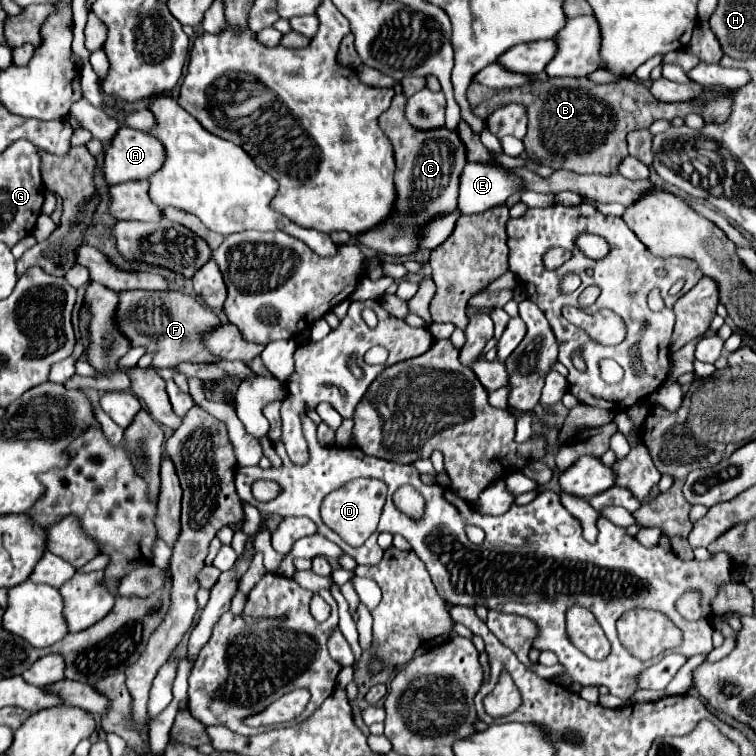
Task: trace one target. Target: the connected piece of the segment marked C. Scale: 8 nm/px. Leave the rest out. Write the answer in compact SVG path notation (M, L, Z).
M402 95L400 101L394 101L388 109L380 115L380 129L384 131L384 135L388 137L388 141L394 147L394 159L396 159L396 173L394 173L394 187L396 187L396 201L392 207L392 213L388 215L388 219L384 219L384 223L378 223L376 227L360 233L356 237L358 243L374 249L380 255L394 255L394 257L406 257L412 253L418 253L422 247L422 231L424 227L434 221L440 215L448 215L456 209L456 195L458 195L458 179L462 173L462 167L466 165L466 151L464 145L458 137L456 131L448 131L448 129L436 129L436 131L416 131L406 119L404 119L404 103L402 103Z

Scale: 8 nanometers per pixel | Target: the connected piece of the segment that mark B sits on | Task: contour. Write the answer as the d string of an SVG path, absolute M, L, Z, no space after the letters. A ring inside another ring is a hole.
M554 77L504 89L488 89L480 83L470 83L468 103L478 117L480 109L500 109L510 103L524 105L528 113L528 133L524 139L526 157L534 163L552 169L568 169L578 175L616 175L620 159L628 155L624 153L626 135L634 129L648 129L656 119L670 121L672 117L684 117L694 111L708 121L720 123L730 113L728 99L716 99L704 109L696 109L690 103L658 101L644 83L634 79L596 85L586 77Z

